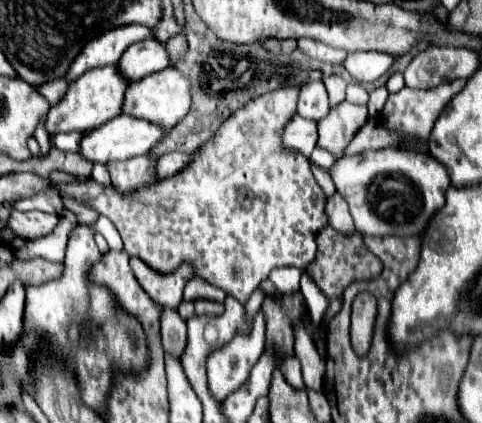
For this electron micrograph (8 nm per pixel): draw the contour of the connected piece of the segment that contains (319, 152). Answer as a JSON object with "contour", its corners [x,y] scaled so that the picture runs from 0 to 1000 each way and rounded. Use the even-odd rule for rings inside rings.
{"contour":[[[649,352],[649,362],[645,362],[645,376],[658,385],[658,390],[666,390],[666,395],[674,395],[674,400],[683,400],[695,381],[691,381],[691,366],[687,362],[674,362],[670,352]]]}

